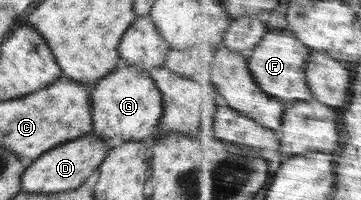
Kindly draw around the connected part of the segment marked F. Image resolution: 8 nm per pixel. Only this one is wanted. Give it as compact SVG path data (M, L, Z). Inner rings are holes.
M291 30L270 31L262 44L254 50L254 54L249 57L250 69L262 90L279 98L290 108L298 101L315 99L313 89L310 88L307 70L312 52L314 49L304 44Z

